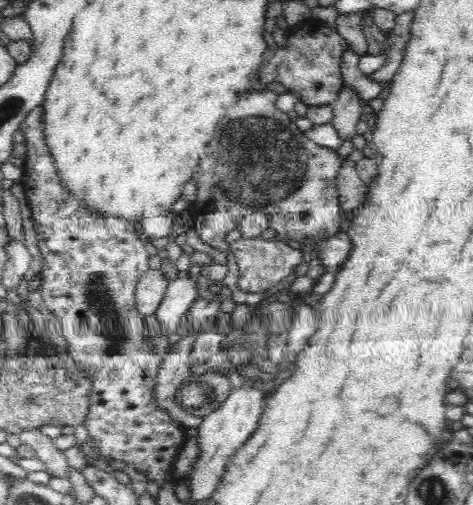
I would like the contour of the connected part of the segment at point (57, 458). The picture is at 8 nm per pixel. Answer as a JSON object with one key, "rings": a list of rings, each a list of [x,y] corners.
{"rings":[[[39,429],[20,432],[22,443],[35,450],[35,457],[44,463],[44,471],[52,478],[68,479],[70,467],[63,456],[62,446],[55,445],[54,441],[44,436]]]}

